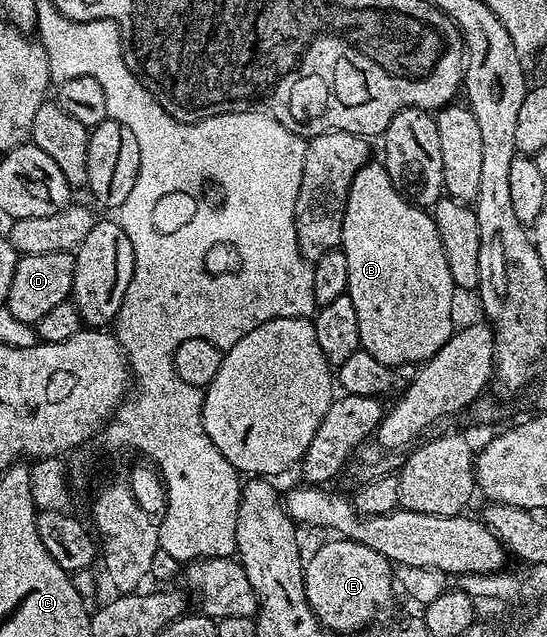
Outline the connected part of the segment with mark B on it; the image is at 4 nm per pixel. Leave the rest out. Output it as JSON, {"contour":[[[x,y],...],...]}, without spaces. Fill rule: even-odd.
{"contour":[[[367,162],[352,178],[352,186],[348,190],[348,202],[344,210],[344,230],[342,231],[342,243],[340,245],[344,258],[348,258],[348,286],[346,291],[352,298],[352,306],[356,306],[356,322],[360,322],[360,348],[361,351],[372,354],[376,362],[384,362],[391,366],[398,364],[421,365],[430,360],[448,342],[448,338],[454,335],[454,295],[456,289],[452,282],[452,273],[448,270],[448,258],[444,258],[444,246],[440,246],[440,234],[433,215],[425,208],[418,208],[409,204],[407,200],[392,186],[392,178],[388,178],[385,163]]]}

